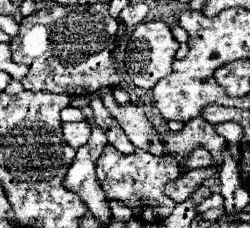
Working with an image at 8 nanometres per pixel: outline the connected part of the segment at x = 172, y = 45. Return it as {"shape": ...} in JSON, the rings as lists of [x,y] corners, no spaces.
{"shape":[[[148,21],[136,25],[136,29],[126,37],[126,73],[140,89],[154,89],[154,85],[170,75],[174,55],[178,51],[178,41],[172,37],[170,27],[164,21]]]}

